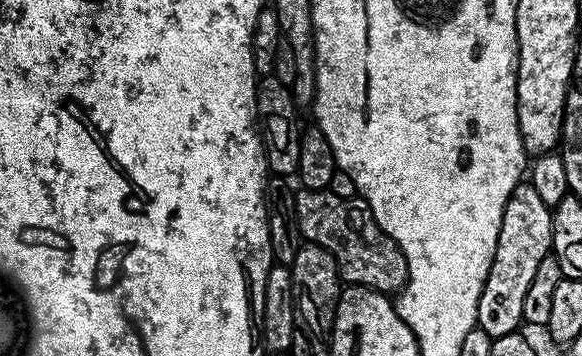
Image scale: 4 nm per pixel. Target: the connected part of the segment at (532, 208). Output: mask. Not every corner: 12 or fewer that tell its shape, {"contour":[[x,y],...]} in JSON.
{"contour":[[529,183],[505,203],[477,307],[492,339],[524,324],[551,252],[552,206]]}

